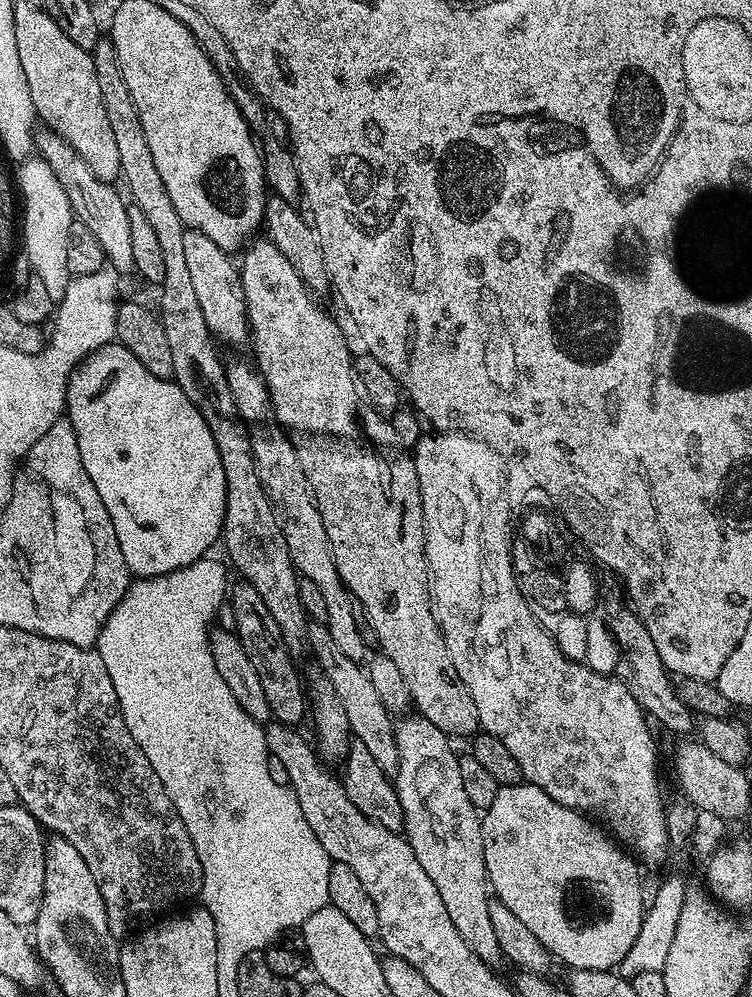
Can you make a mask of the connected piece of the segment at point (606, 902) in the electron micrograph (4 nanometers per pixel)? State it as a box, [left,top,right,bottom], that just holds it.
[482,782,646,970]

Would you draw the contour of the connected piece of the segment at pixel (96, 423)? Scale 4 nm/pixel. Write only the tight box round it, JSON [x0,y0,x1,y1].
[66,342,226,577]

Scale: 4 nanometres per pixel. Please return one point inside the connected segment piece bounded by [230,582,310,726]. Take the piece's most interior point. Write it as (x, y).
(255, 627)

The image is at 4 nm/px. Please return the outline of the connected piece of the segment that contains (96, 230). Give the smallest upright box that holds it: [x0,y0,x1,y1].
[34,126,135,273]

